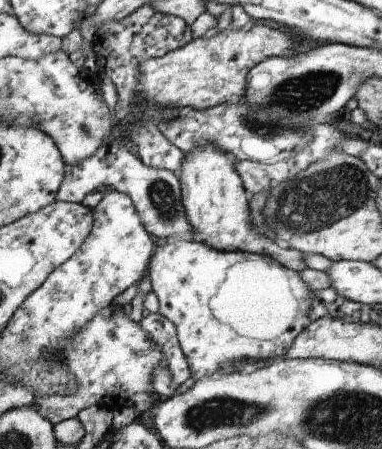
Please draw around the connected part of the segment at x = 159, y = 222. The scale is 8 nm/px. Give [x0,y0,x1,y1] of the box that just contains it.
[56,136,194,242]

